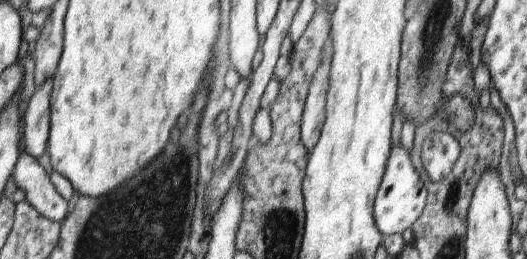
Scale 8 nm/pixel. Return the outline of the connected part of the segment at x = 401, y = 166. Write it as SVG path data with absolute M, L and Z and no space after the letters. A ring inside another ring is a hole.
M393 144L385 162L381 184L377 189L373 203L375 228L383 236L400 234L417 220L426 203L426 188L409 161L409 153L400 144Z

